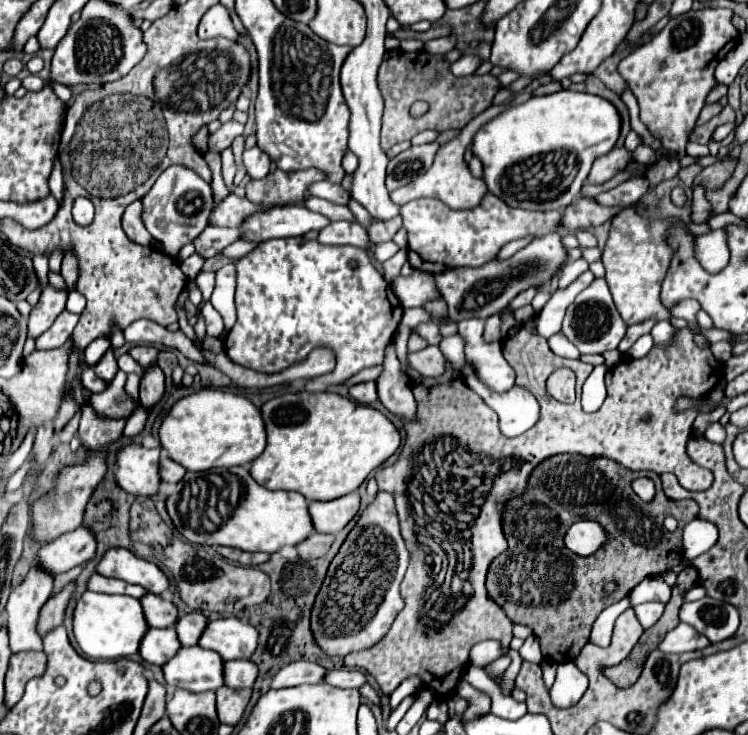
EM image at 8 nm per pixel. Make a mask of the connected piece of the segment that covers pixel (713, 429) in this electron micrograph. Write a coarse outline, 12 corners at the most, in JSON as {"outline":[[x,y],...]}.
{"outline":[[720,423],[706,429],[704,437],[710,443],[722,445],[726,431]]}

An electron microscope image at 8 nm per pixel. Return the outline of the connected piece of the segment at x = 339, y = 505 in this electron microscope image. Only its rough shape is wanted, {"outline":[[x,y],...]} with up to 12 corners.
{"outline":[[360,495],[312,501],[318,533],[342,531],[360,509]]}

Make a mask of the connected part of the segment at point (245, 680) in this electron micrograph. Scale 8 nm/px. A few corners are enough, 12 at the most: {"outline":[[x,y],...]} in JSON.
{"outline":[[226,661],[224,685],[252,687],[258,677],[254,661]]}

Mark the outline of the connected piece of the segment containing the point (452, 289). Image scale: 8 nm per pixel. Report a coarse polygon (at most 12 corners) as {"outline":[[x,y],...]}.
{"outline":[[560,235],[434,275],[450,319],[486,319],[560,269]]}

